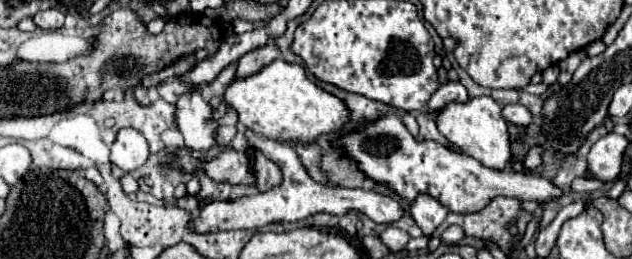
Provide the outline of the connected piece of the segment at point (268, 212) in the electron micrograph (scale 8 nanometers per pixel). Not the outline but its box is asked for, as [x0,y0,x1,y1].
[189,129,403,235]

